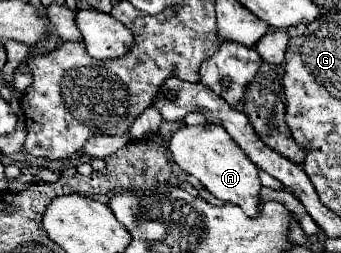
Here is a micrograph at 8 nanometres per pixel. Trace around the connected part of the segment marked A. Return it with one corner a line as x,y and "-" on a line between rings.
214,123
204,125
182,125
172,133
172,139
168,143
168,151
174,159
174,163
194,175
216,199
240,205
246,215
254,217
258,213
260,201
260,181
258,181
258,167
248,159
248,155
234,143
234,139
226,133
224,127

